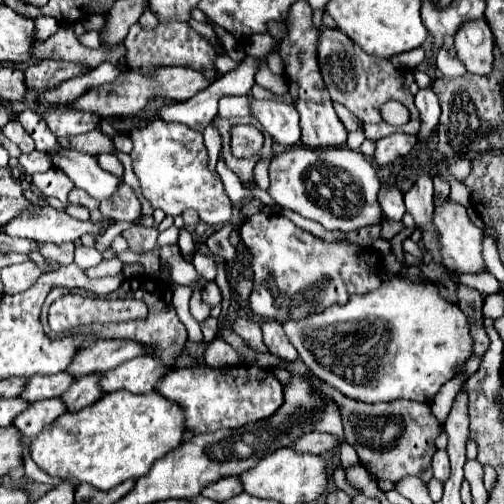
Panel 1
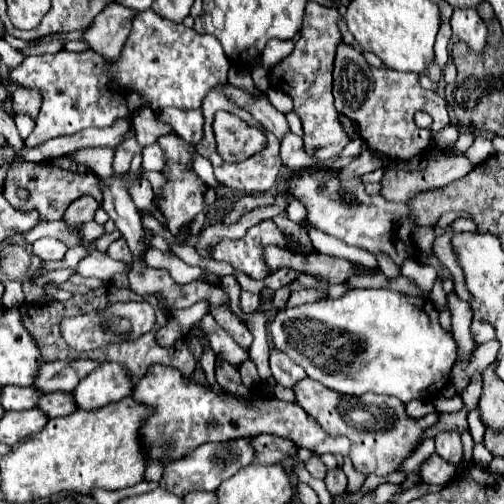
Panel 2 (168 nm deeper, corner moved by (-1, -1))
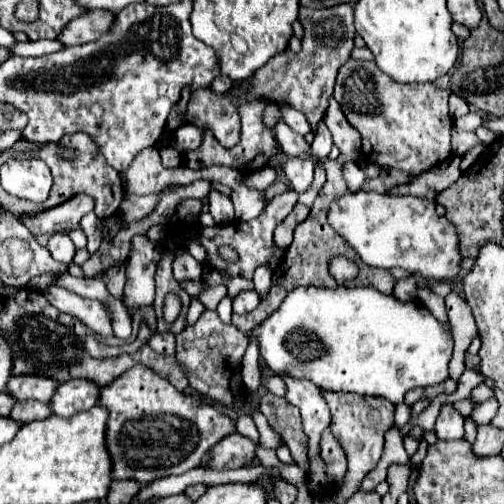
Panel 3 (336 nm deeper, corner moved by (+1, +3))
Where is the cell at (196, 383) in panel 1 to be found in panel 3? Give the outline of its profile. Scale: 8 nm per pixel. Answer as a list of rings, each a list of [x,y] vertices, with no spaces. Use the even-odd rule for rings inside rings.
[[[143,364],[101,388],[99,404],[109,410],[105,446],[113,458],[113,480],[135,480],[141,486],[201,466],[207,450],[235,432],[231,418],[195,396],[177,392],[171,382]]]

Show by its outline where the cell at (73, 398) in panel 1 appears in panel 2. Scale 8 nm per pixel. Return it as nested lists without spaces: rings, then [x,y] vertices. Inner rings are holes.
[[[55,392],[55,394],[43,394],[37,402],[37,408],[41,408],[49,418],[55,416],[67,416],[73,410],[77,410],[75,400],[71,398],[71,392]]]

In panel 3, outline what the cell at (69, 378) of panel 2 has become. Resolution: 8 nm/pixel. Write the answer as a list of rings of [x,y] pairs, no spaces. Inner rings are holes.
[[[11,376],[7,386],[7,394],[11,394],[15,400],[49,402],[55,390],[57,382],[41,376]]]

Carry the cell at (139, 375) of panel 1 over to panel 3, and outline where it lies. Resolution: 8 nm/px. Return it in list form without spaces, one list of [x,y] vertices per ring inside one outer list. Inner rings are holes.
[[[69,380],[69,382],[57,386],[57,390],[49,402],[49,408],[51,408],[51,414],[69,418],[77,412],[83,412],[83,410],[89,410],[91,406],[95,406],[97,398],[99,398],[99,388],[93,382]]]

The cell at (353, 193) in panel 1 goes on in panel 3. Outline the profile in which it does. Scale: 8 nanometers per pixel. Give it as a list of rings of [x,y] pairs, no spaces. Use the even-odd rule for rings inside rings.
[[[377,192],[345,194],[333,202],[329,224],[355,248],[359,258],[373,266],[391,270],[395,266],[419,274],[425,280],[449,282],[461,272],[459,234],[445,216],[435,212],[435,202],[415,196],[387,196]]]

